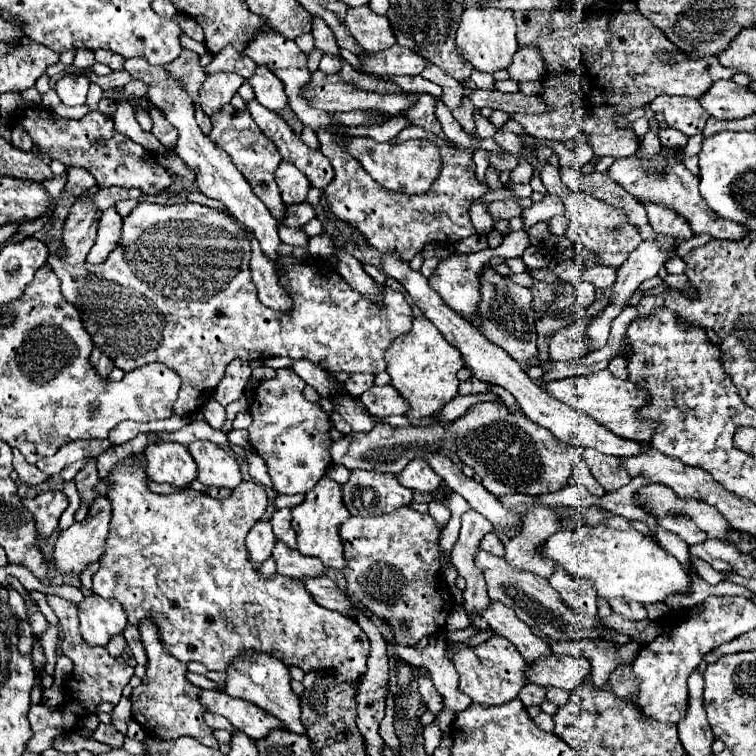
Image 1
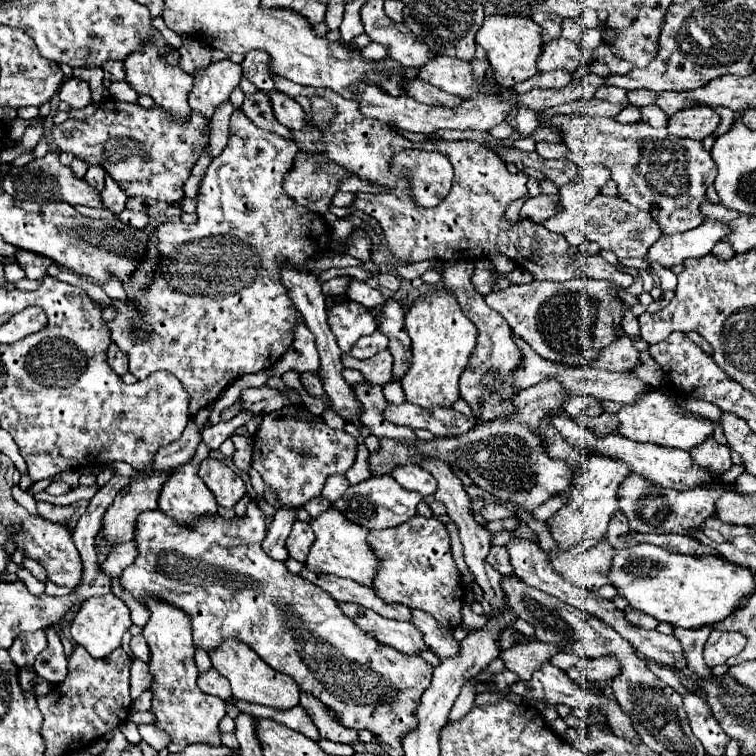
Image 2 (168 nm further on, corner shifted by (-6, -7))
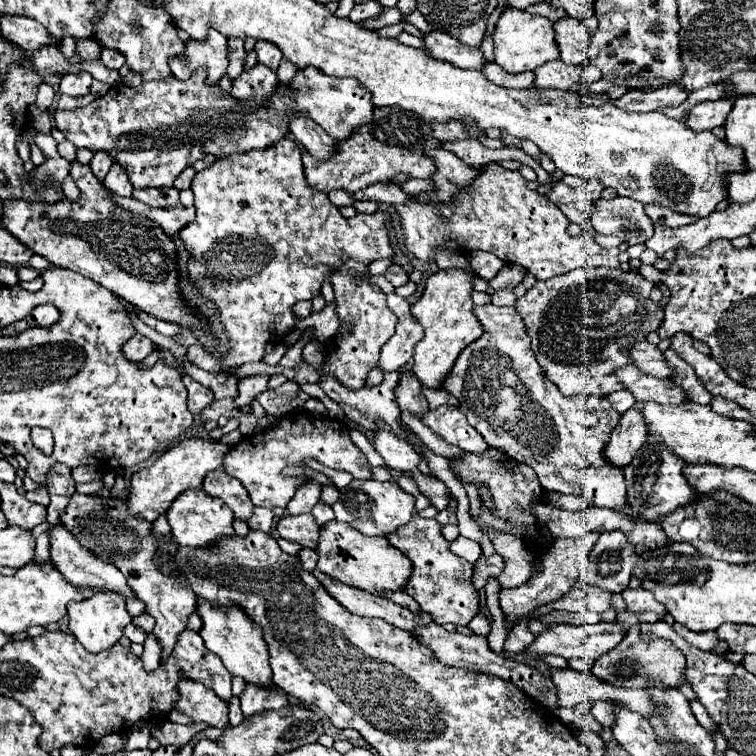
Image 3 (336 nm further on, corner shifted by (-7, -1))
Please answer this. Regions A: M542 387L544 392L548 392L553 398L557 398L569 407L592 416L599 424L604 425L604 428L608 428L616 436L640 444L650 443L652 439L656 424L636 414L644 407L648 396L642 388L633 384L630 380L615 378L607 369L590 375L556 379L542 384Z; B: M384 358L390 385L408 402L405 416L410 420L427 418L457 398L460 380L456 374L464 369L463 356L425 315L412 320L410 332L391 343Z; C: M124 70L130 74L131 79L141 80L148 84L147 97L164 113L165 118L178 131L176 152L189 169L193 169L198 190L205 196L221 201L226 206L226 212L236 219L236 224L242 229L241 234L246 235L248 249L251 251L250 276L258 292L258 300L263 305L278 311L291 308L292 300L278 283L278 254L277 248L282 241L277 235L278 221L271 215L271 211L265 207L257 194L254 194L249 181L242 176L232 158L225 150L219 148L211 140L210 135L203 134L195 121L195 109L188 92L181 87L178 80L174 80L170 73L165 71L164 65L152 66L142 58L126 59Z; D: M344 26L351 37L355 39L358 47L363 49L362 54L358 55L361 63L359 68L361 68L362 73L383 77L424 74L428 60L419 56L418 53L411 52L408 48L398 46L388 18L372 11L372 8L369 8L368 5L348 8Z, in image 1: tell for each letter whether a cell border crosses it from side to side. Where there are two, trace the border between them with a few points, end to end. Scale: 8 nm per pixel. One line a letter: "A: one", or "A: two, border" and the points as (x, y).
A: one
B: one
C: two, border (236, 221), (239, 220), (253, 234), (260, 248), (276, 264)
D: two, border (395, 44), (384, 50), (363, 51)

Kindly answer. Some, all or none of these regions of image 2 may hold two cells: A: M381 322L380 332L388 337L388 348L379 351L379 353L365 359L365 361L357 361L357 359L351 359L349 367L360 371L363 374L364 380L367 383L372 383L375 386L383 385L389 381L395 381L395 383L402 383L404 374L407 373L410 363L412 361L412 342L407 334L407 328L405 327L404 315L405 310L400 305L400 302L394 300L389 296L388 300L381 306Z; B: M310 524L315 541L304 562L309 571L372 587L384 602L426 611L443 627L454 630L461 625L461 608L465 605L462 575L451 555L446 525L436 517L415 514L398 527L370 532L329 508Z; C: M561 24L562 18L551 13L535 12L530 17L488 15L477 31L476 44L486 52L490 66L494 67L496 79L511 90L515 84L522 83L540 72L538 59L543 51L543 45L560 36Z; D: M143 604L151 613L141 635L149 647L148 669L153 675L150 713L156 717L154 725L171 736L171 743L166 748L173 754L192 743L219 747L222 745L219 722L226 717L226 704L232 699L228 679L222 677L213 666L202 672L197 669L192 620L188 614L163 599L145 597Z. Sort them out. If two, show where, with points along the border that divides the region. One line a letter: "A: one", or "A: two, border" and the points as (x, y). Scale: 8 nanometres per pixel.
A: two, border (388, 348), (387, 350), (393, 359), (391, 380)
B: two, border (369, 531), (367, 534), (368, 544), (379, 560), (372, 586)
C: two, border (532, 16), (531, 18), (541, 28), (541, 37), (544, 42)
D: two, border (199, 671), (197, 676), (198, 688), (204, 692), (215, 694), (226, 703)

